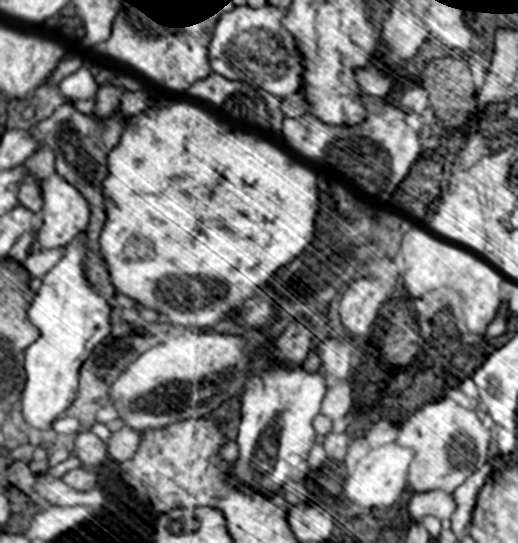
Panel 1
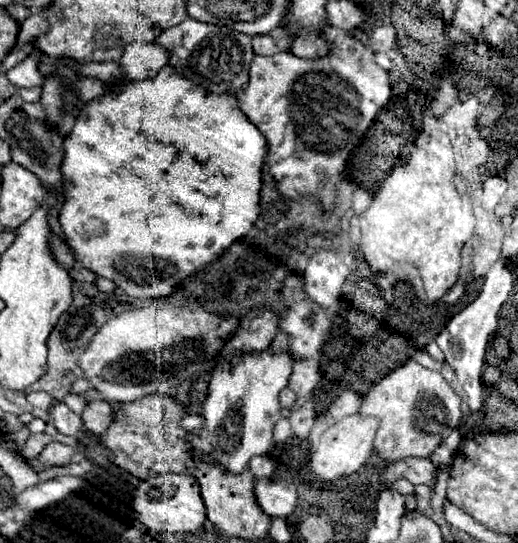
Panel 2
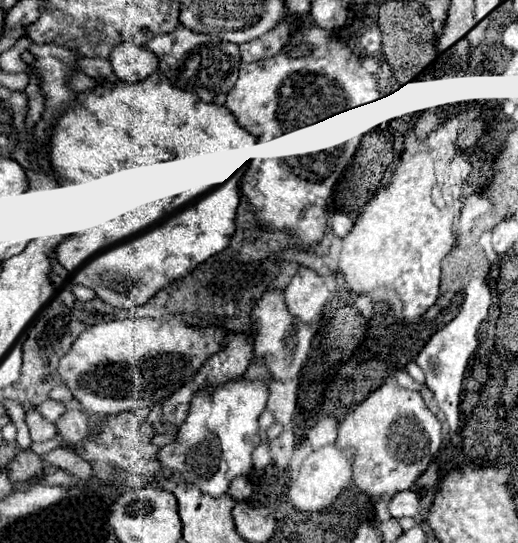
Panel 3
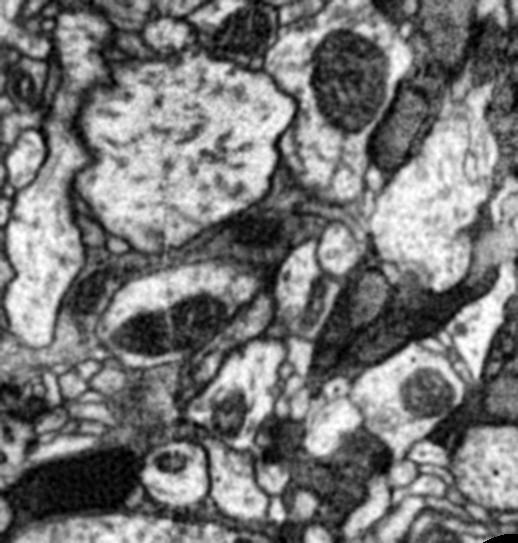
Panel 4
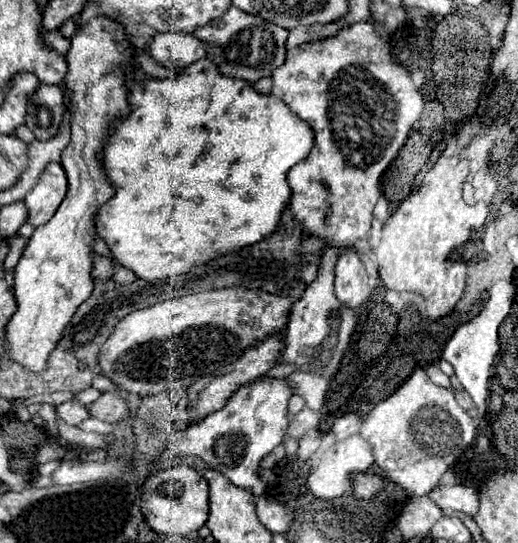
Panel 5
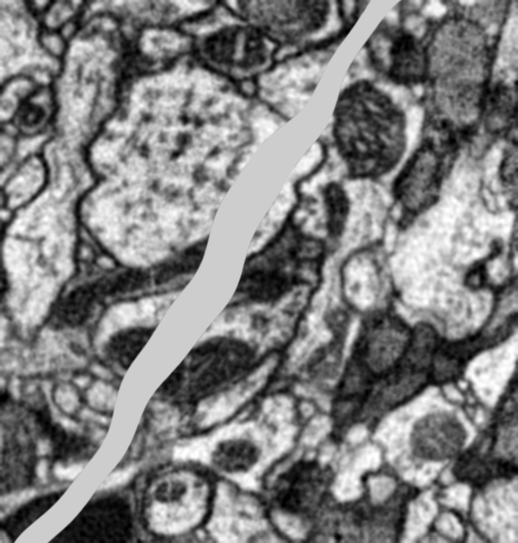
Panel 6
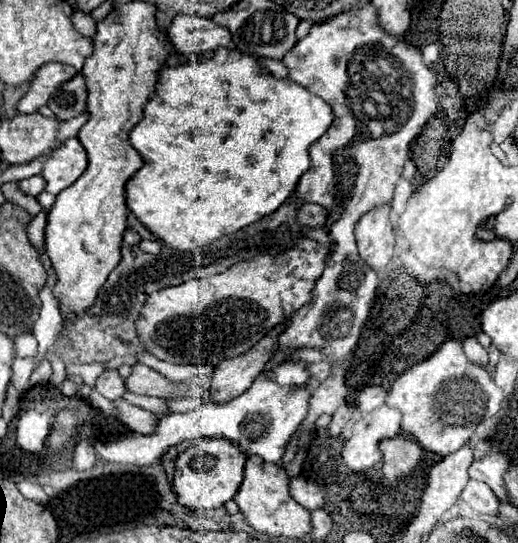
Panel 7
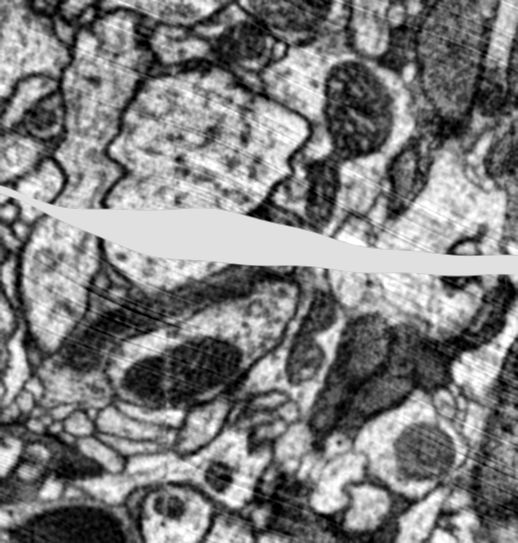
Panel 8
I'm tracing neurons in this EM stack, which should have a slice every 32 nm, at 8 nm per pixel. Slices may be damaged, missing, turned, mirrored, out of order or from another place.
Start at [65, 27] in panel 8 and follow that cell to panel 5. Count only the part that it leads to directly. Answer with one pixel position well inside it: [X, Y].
[59, 44]

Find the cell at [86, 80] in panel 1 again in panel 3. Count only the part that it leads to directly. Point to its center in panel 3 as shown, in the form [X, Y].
[11, 62]

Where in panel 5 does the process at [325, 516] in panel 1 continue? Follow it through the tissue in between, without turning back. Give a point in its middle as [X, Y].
[275, 515]

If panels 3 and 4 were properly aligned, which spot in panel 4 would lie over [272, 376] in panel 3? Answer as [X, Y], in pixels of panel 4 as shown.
[295, 331]

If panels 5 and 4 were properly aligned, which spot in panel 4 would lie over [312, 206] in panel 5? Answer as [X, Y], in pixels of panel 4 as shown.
[300, 169]

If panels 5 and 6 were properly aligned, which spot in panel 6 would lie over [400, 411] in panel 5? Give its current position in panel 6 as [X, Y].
[409, 418]

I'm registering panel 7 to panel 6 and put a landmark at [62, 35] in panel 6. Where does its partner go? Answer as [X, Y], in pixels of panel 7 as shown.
[93, 20]

